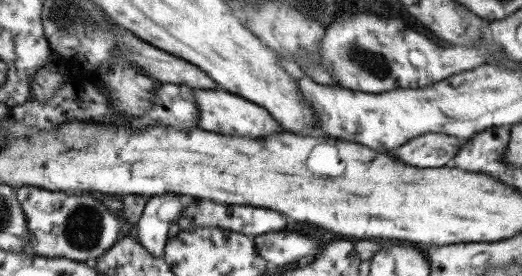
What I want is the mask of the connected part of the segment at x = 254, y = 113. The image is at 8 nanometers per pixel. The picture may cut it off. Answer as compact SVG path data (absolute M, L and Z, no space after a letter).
M221 88L202 90L194 89L193 97L199 111L198 127L210 132L220 132L220 134L236 134L236 136L248 136L248 138L262 138L272 132L280 131L280 125L270 114L255 103L245 100L236 94L224 91Z

